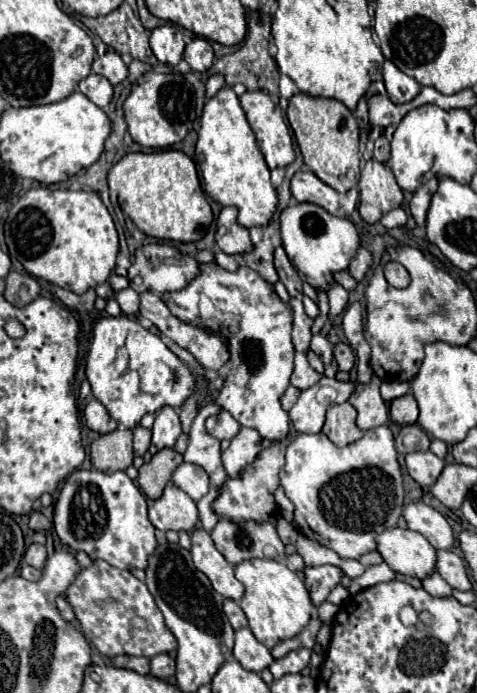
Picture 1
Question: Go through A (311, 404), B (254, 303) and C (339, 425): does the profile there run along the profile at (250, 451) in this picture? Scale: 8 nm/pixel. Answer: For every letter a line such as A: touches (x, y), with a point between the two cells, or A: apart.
A: apart
B: touches (255, 430)
C: apart

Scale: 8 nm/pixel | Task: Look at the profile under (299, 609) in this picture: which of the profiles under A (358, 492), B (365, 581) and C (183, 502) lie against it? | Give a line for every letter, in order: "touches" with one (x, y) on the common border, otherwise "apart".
A: apart
B: apart
C: apart

